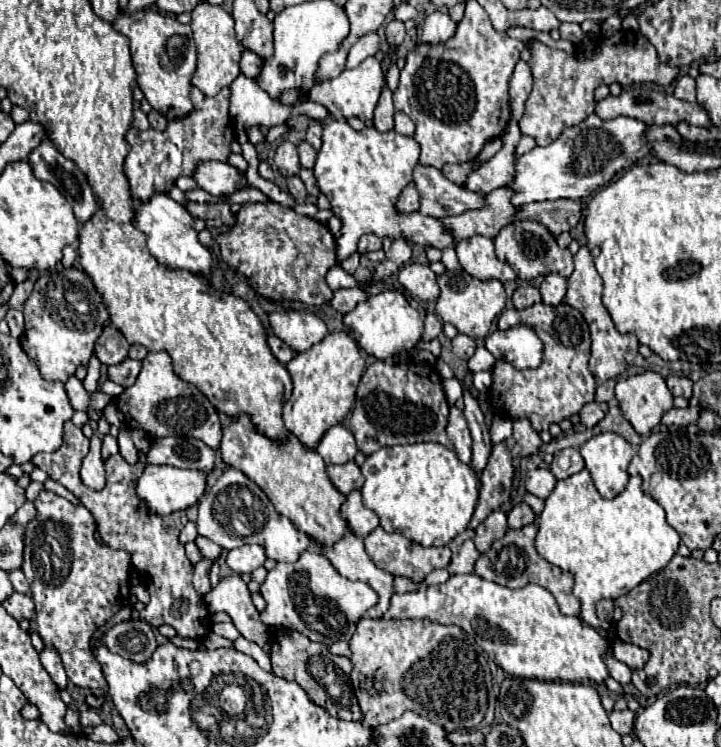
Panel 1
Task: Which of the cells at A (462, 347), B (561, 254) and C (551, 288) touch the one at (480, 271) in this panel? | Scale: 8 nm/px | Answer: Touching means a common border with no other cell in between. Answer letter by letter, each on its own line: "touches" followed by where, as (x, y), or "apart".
A: apart
B: touches (503, 261)
C: apart

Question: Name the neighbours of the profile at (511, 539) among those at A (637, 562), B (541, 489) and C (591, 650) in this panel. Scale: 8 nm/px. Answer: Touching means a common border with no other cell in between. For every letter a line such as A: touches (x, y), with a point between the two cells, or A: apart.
A: touches (558, 567)
B: apart
C: touches (525, 585)

